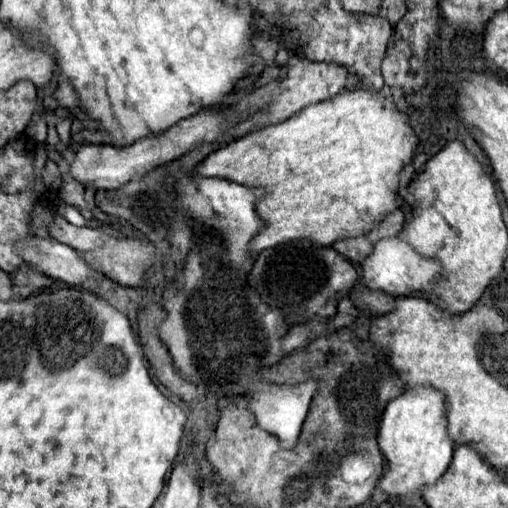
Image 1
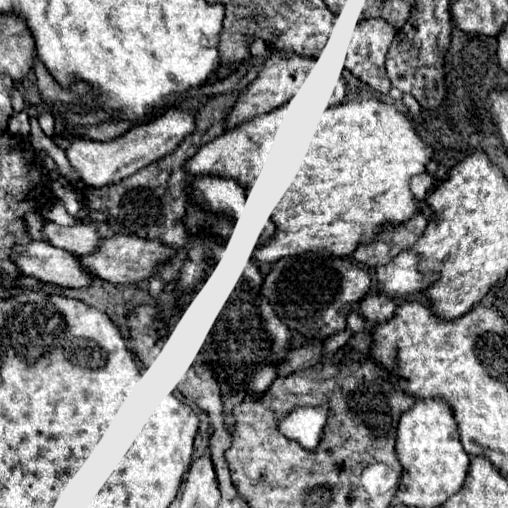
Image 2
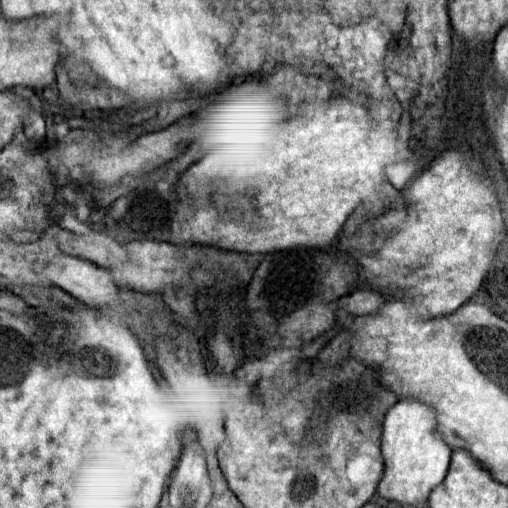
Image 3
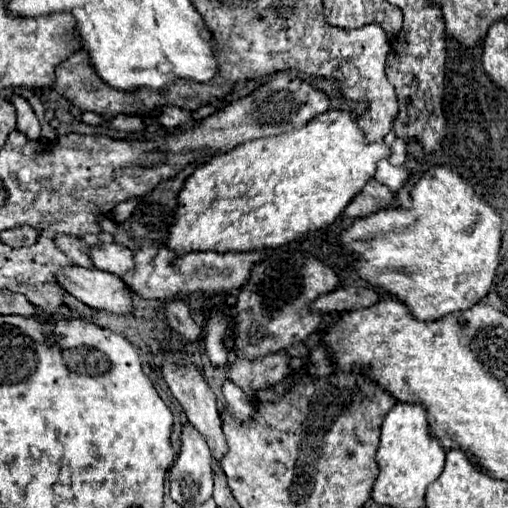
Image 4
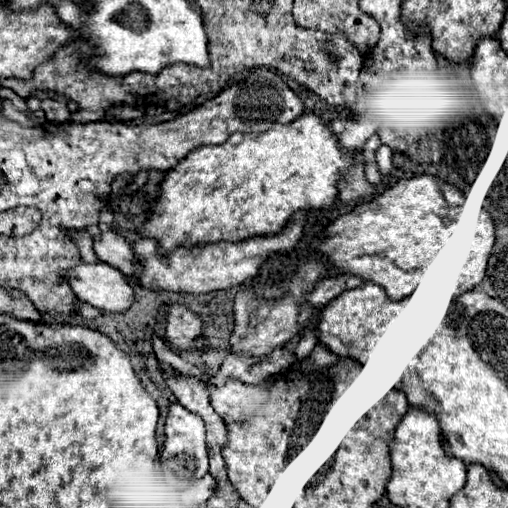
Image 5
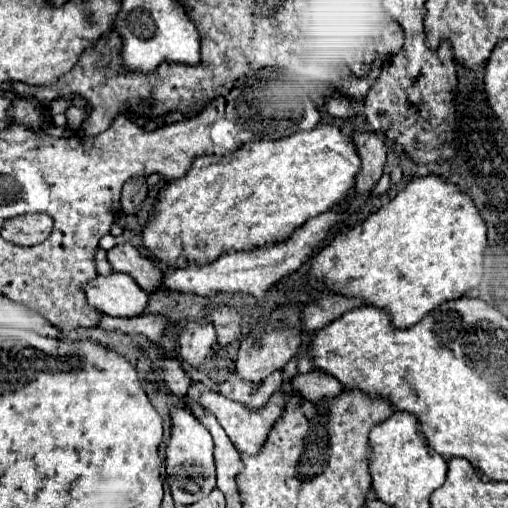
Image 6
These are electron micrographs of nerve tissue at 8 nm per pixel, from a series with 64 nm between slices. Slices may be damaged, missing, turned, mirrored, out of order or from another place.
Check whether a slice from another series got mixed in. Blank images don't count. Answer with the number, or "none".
none

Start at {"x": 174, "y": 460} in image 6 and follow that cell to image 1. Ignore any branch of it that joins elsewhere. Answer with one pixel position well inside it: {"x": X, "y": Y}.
{"x": 180, "y": 505}

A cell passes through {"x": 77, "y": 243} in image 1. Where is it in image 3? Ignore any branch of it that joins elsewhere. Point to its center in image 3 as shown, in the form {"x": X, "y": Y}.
{"x": 103, "y": 250}

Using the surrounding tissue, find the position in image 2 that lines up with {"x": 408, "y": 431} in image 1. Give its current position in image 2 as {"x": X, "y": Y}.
{"x": 425, "y": 440}

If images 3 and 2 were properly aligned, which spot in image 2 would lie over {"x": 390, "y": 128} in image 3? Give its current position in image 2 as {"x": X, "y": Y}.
{"x": 404, "y": 135}

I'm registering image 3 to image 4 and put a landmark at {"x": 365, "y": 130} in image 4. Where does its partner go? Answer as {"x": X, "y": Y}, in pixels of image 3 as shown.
{"x": 367, "y": 130}

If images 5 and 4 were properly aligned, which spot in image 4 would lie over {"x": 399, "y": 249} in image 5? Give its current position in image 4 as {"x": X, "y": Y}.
{"x": 416, "y": 264}

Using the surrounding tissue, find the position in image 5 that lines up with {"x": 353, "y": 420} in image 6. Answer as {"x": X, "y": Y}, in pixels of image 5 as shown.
{"x": 367, "y": 421}

